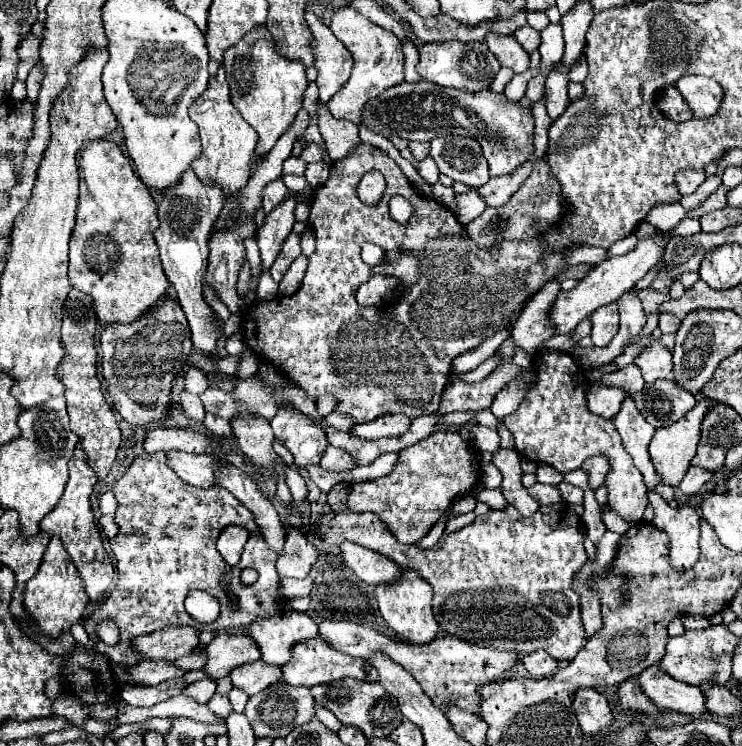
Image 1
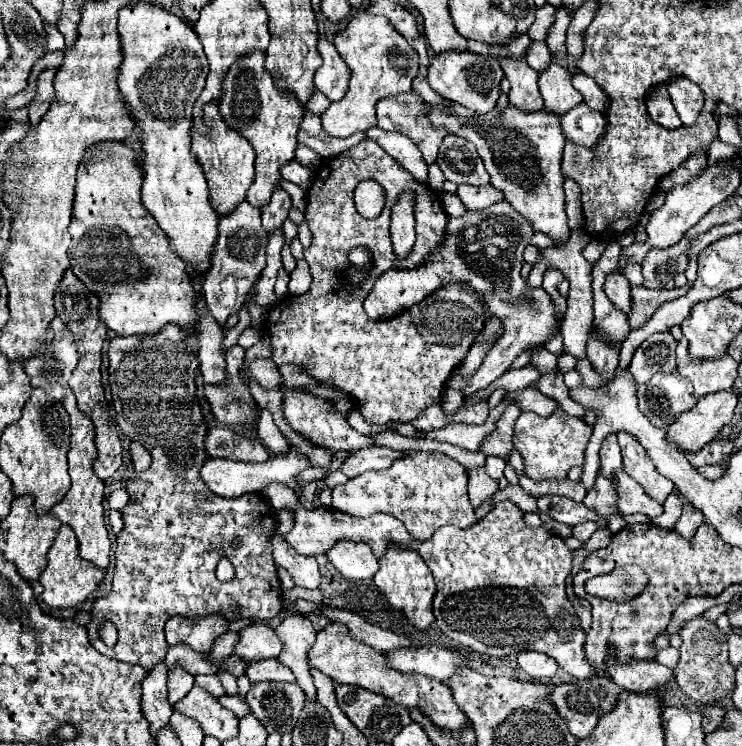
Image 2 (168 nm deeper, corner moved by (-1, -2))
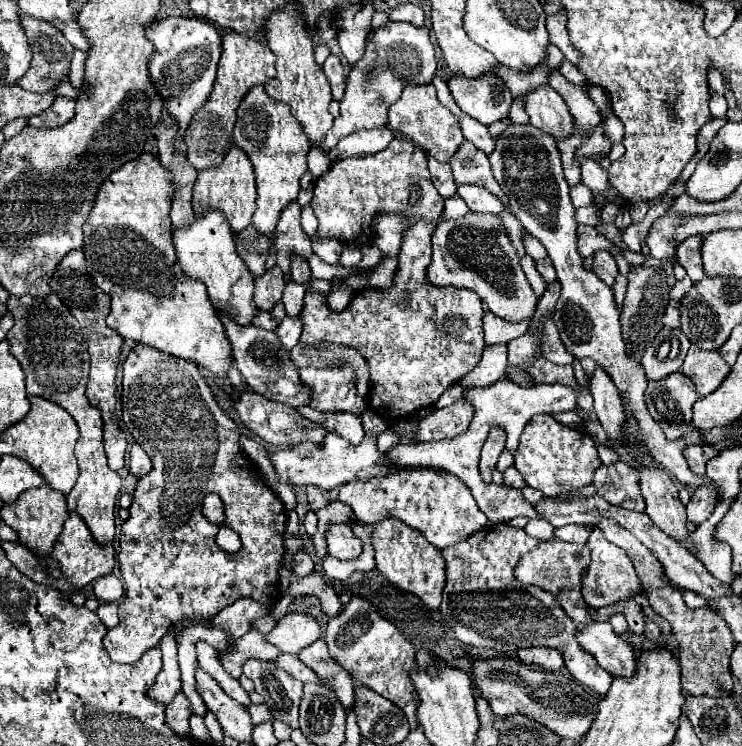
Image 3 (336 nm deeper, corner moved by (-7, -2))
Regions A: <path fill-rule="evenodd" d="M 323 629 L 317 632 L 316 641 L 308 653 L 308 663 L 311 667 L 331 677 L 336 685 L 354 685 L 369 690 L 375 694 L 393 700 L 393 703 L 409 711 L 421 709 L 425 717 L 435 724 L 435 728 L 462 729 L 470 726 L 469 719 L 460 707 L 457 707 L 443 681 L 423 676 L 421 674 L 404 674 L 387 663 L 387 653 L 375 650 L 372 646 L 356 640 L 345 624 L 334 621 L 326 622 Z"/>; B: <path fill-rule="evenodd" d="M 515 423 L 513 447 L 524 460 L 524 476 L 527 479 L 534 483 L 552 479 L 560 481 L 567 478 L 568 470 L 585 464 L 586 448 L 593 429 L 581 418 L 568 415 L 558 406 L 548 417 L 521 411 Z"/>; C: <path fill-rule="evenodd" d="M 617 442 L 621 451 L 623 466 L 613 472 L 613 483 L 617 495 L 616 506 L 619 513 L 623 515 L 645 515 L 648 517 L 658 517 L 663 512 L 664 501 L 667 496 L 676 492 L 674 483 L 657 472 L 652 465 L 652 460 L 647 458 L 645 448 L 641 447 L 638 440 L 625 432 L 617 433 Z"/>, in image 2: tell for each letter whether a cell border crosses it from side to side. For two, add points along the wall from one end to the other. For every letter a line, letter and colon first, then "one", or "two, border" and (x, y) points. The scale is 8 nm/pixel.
A: one
B: one
C: two, border (622, 468), (651, 499), (661, 505)

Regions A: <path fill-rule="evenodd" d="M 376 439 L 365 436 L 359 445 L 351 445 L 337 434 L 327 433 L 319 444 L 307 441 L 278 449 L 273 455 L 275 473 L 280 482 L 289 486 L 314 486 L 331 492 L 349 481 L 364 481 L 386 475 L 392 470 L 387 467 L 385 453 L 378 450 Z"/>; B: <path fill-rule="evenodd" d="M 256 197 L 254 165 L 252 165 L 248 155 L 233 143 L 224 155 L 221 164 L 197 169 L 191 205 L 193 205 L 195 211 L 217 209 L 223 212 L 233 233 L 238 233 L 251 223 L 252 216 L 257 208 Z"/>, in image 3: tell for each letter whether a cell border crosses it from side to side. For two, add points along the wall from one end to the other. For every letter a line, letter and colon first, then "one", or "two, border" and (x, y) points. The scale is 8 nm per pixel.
A: one
B: one

